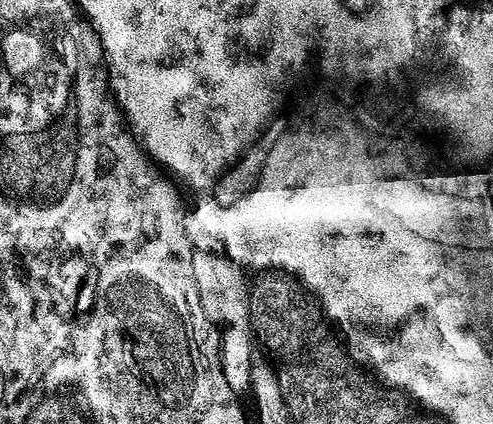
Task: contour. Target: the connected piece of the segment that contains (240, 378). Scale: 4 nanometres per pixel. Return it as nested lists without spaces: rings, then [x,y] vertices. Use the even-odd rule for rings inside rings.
[[[194,252],[190,265],[196,278],[196,294],[200,294],[200,306],[204,306],[204,314],[220,328],[220,351],[222,353],[222,369],[225,381],[233,393],[246,392],[250,389],[250,378],[252,376],[252,347],[254,346],[253,329],[247,330],[246,338],[232,338],[232,326],[228,320],[249,320],[249,306],[247,304],[247,289],[242,288],[238,280],[234,280],[236,265],[229,260],[225,254],[213,256],[210,252]]]

